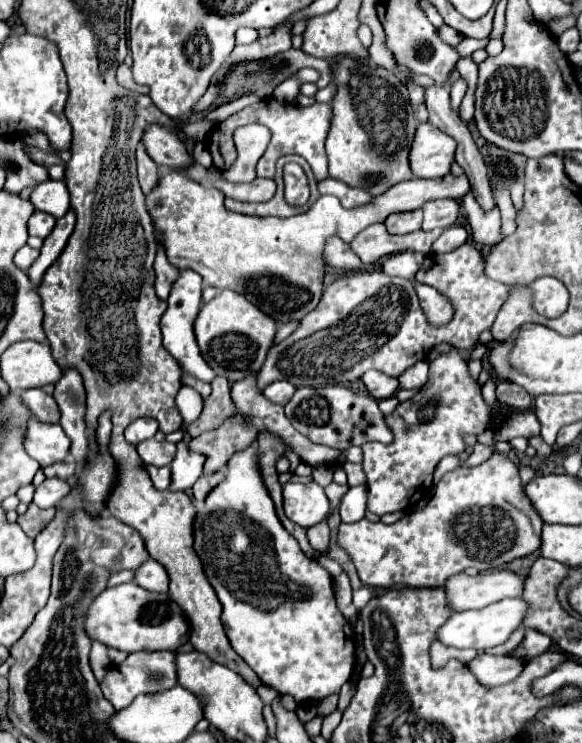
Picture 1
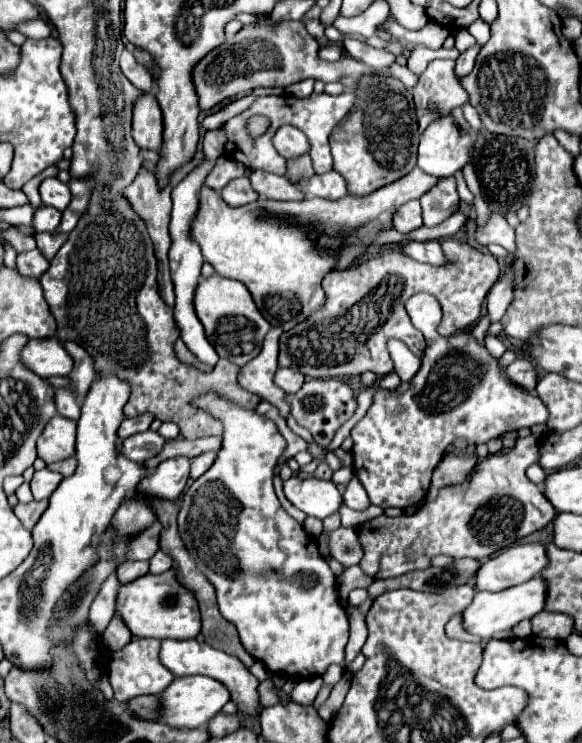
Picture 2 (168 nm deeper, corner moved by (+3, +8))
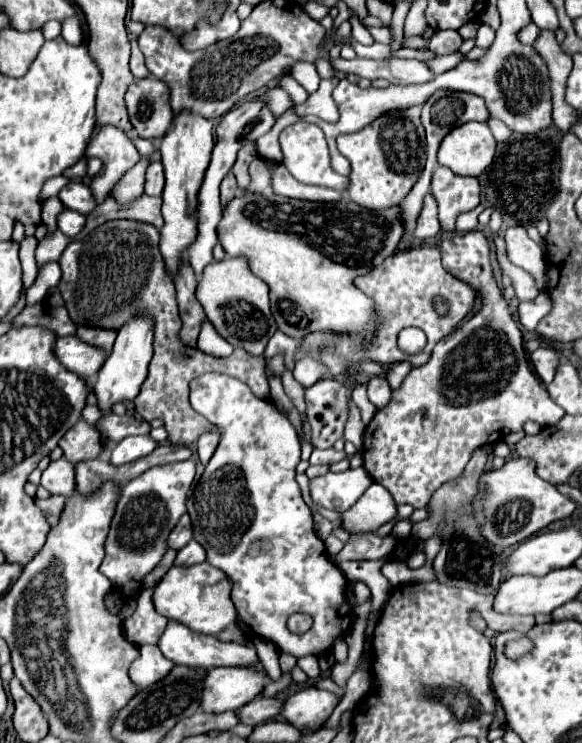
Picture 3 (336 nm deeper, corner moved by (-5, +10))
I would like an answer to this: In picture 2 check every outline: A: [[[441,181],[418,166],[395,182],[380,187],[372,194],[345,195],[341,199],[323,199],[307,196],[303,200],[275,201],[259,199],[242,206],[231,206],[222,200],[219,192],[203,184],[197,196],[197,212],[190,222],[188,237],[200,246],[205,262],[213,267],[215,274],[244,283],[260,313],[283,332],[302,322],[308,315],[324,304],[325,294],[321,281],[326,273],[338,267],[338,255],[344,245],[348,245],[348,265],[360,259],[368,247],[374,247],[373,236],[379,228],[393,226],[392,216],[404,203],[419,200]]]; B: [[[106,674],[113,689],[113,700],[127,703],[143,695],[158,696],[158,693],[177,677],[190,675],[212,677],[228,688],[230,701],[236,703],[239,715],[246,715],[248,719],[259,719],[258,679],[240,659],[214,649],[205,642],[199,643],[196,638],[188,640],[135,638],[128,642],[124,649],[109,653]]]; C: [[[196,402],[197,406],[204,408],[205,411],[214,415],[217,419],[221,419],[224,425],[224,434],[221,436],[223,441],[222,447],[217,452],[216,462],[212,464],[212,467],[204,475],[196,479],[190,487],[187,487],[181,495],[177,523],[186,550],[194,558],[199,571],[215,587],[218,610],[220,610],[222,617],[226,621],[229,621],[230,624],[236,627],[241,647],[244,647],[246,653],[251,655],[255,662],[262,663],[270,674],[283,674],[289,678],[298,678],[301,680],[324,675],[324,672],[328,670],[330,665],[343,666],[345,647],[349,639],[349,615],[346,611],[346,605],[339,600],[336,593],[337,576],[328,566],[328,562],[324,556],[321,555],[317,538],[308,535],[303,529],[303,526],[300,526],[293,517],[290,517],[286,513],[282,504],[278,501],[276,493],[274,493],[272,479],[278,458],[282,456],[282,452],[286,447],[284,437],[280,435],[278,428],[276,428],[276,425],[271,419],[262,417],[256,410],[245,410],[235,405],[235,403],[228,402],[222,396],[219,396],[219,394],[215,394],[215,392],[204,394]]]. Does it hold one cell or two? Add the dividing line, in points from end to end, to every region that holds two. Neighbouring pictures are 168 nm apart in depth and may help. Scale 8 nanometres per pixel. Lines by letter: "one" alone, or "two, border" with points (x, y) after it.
A: one
B: two, border (161, 640), (158, 653), (159, 660), (175, 677)
C: one

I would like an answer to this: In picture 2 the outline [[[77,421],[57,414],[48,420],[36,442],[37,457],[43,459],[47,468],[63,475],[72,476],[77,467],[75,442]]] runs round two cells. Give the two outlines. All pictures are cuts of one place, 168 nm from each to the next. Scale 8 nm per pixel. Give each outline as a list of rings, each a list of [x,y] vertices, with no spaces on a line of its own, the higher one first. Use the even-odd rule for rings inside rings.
[[[57,414],[48,420],[36,442],[37,457],[46,464],[75,456],[77,421]]]
[[[75,456],[67,457],[63,461],[47,464],[47,468],[63,475],[63,478],[72,476],[77,467],[77,459]]]

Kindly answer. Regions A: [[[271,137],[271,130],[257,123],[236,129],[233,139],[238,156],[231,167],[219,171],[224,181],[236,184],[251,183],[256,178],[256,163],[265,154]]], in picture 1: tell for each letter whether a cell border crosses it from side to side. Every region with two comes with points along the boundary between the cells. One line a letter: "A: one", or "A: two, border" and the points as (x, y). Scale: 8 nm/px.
A: one

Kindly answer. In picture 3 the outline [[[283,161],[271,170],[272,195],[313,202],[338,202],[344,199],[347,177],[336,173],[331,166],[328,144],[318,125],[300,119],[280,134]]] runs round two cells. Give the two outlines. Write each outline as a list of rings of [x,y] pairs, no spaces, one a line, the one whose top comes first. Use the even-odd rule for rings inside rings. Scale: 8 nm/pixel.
[[[300,119],[297,123],[293,123],[286,130],[283,130],[279,142],[283,156],[283,161],[280,163],[284,164],[296,180],[308,185],[329,187],[345,192],[347,177],[343,177],[343,175],[336,173],[335,169],[332,169],[328,144],[318,125]]]
[[[279,164],[278,168],[271,170],[272,195],[283,195],[291,199],[301,199],[313,202],[338,202],[344,199],[344,193],[340,190],[317,185],[308,185],[296,180],[288,172],[284,164]]]

